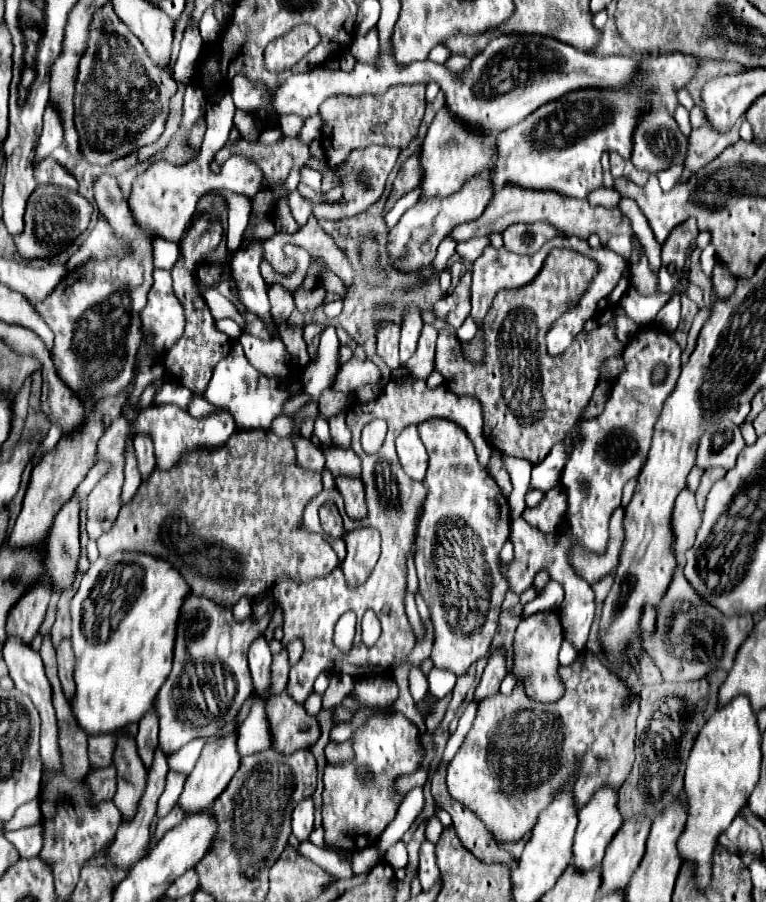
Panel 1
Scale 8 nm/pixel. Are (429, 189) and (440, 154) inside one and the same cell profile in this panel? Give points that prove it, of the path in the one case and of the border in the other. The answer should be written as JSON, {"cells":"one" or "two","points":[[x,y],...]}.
{"cells":"one","points":[[437,171]]}

